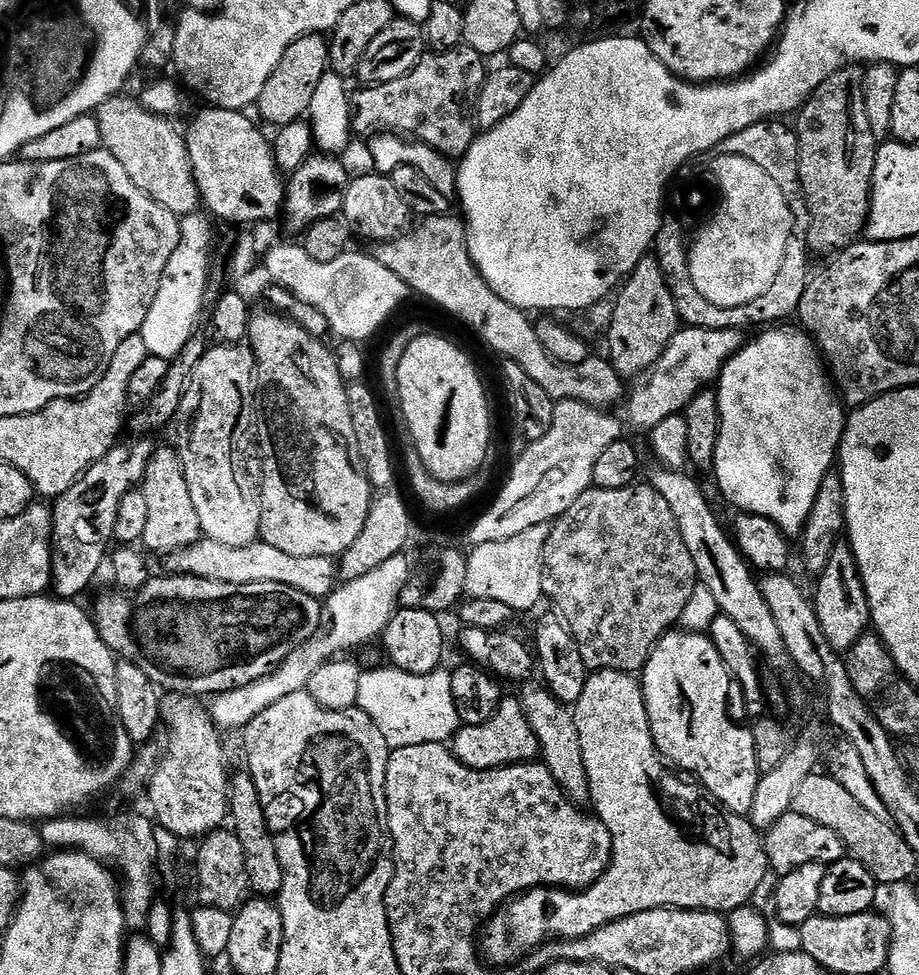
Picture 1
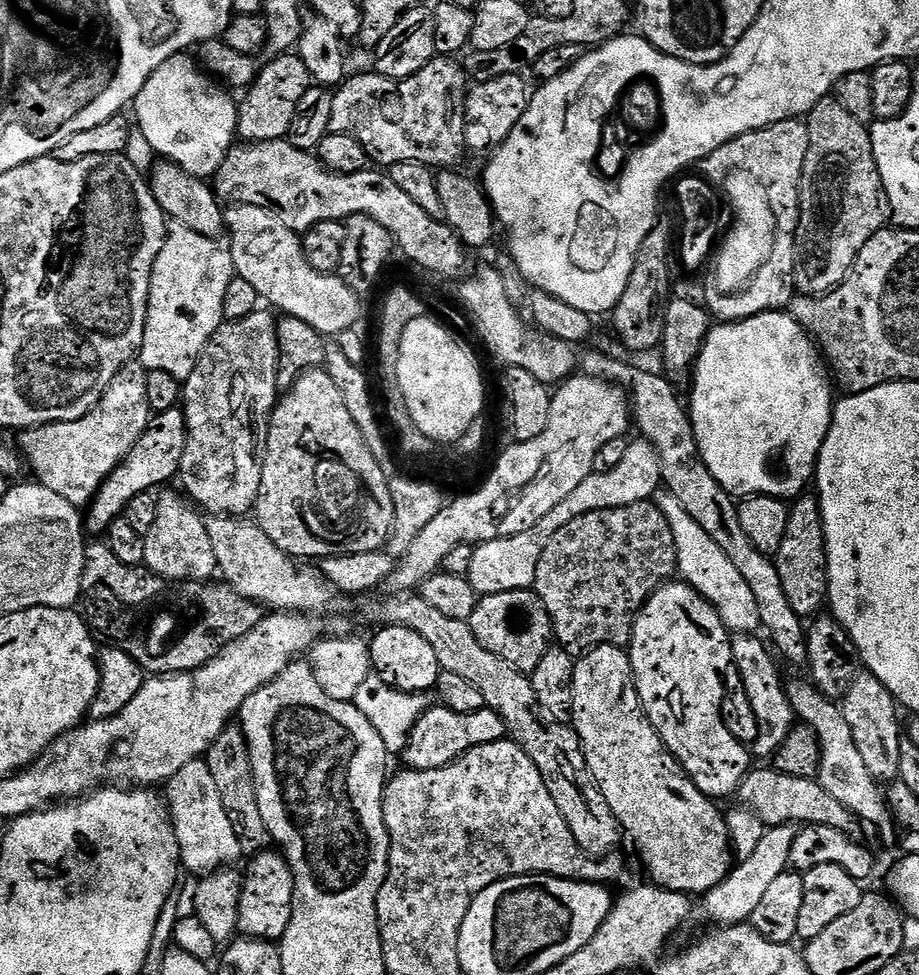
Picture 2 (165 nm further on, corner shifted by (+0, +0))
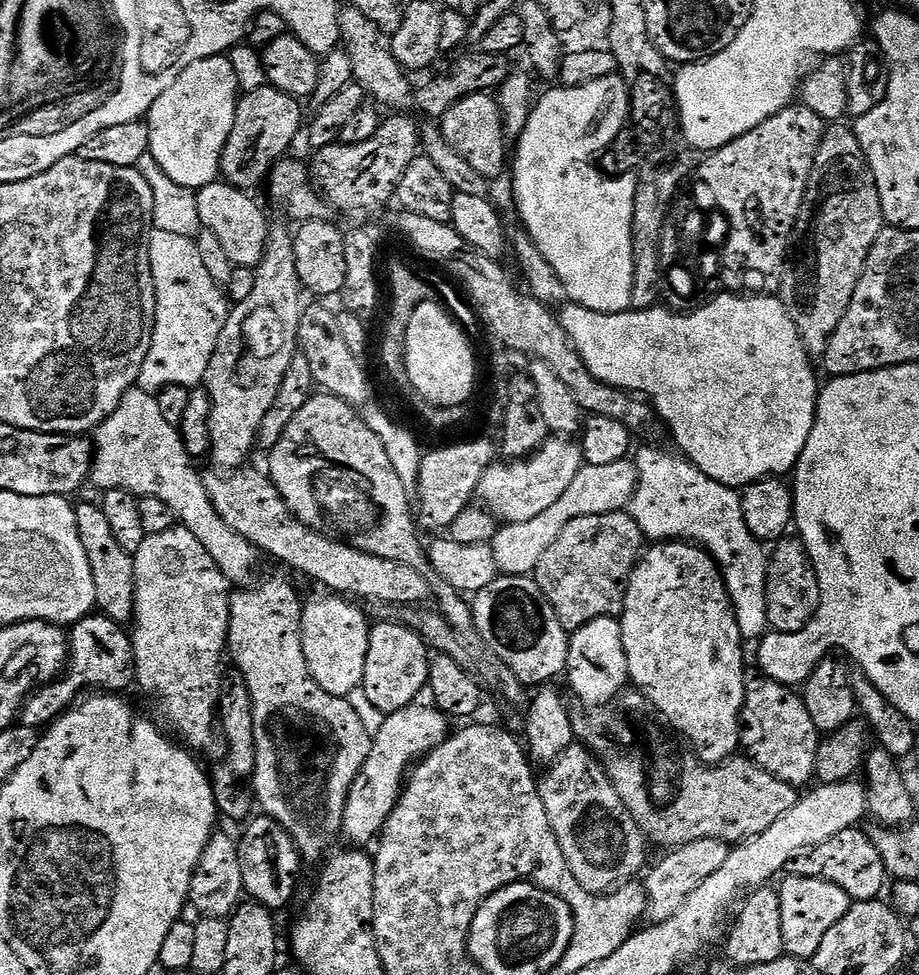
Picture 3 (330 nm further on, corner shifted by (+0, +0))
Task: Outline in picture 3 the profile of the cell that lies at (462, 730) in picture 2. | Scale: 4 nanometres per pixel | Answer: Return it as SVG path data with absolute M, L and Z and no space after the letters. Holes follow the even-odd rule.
M417 702L409 708L387 713L381 728L373 735L370 758L366 758L362 770L358 770L358 778L354 778L354 786L350 786L350 794L344 803L342 836L353 840L356 843L353 845L368 846L364 844L371 845L379 837L389 814L400 801L400 794L410 769L434 751L443 740L448 739L449 717L439 708L425 704Z

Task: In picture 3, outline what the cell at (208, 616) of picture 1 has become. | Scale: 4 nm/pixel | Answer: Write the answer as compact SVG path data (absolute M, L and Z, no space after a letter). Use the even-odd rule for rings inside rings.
M96 504L75 505L78 522L78 538L82 538L82 550L86 550L86 558L90 562L90 570L94 574L96 587L96 608L103 615L119 624L127 625L134 616L134 562L132 556L118 546L114 533L110 530L110 521L106 518L103 507Z

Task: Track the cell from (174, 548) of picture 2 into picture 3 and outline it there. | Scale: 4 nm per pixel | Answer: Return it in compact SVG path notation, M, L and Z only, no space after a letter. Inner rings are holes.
M179 526L162 534L148 536L132 556L134 562L134 625L130 635L136 659L136 684L164 703L164 712L180 734L179 739L197 753L209 752L219 757L226 745L218 727L220 682L222 667L220 655L228 647L228 619L230 618L230 585L218 570L214 558L206 554L202 542Z

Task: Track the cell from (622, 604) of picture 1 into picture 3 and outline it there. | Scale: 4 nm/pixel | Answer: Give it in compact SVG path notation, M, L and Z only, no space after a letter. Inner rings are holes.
M631 511L590 514L582 518L574 518L574 522L570 522L570 526L566 526L562 534L554 538L550 550L546 550L542 558L538 558L534 579L542 590L546 602L554 606L554 614L558 614L558 622L562 622L566 631L573 634L596 618L619 617L624 610L624 589L628 587L628 580L645 548L646 537L642 534L638 522L632 517Z

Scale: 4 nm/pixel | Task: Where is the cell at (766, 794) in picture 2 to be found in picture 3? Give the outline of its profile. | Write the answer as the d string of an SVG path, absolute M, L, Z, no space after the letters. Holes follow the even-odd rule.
M625 690L611 704L588 714L592 716L576 714L572 718L575 739L603 764L604 773L612 780L618 798L622 798L626 810L653 845L656 843L663 850L673 850L699 839L718 839L736 846L770 830L786 810L796 805L797 789L774 778L751 759L733 758L713 765L702 763L695 751L685 747L653 712L643 691Z

